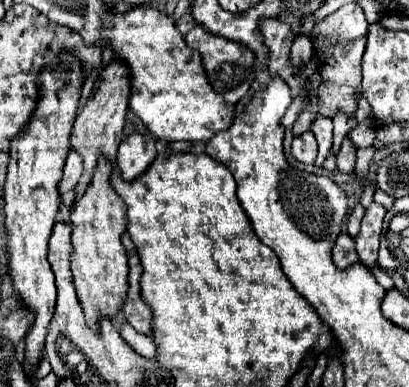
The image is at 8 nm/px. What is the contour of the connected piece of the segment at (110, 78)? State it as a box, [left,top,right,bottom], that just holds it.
[71,60,129,204]

